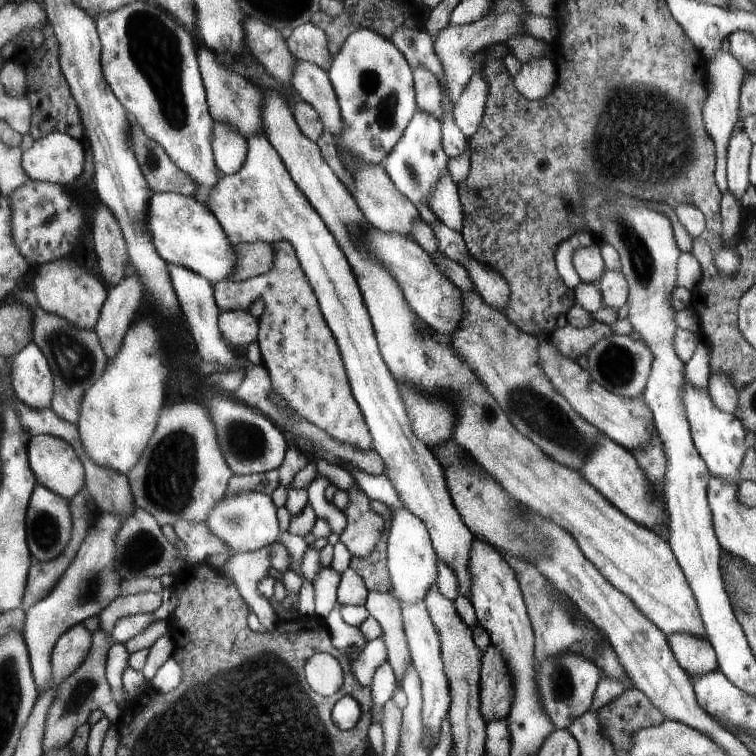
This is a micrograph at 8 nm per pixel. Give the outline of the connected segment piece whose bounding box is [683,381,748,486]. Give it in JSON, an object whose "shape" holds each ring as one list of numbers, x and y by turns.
{"shape":[[687,381,683,385,683,397,685,398,685,409,692,427,693,441,696,443,697,450,709,469,709,474,721,479,726,483,736,483,736,486,742,482,741,466,744,464,745,454,748,452,744,440,746,432,744,424,734,414,722,412,714,404,710,394,698,390,692,383]]}

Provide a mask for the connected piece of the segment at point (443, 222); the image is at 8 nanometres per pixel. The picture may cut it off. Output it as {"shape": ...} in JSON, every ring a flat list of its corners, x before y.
{"shape":[[417,109,405,129,404,136,388,155,384,168,396,184,396,188,416,207,426,207,438,217,439,222,431,226,438,238,442,256,449,258,463,267,468,266,471,256,460,234,463,224,463,208,457,191,457,184,449,175,450,158,445,153,444,139,441,135,441,124,433,115]]}

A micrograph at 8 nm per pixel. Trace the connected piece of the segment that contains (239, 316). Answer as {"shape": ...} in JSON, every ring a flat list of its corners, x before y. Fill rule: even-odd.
{"shape":[[247,311,221,312,218,317,223,337,234,348,248,346,260,335,259,317]]}

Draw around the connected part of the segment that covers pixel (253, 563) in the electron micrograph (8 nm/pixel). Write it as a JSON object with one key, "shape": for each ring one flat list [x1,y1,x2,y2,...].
{"shape":[[266,547,247,553,234,553,227,566,220,569,230,577,266,631,273,631,279,620,270,599,263,597,259,586,261,580,273,573,271,568,271,548]]}

